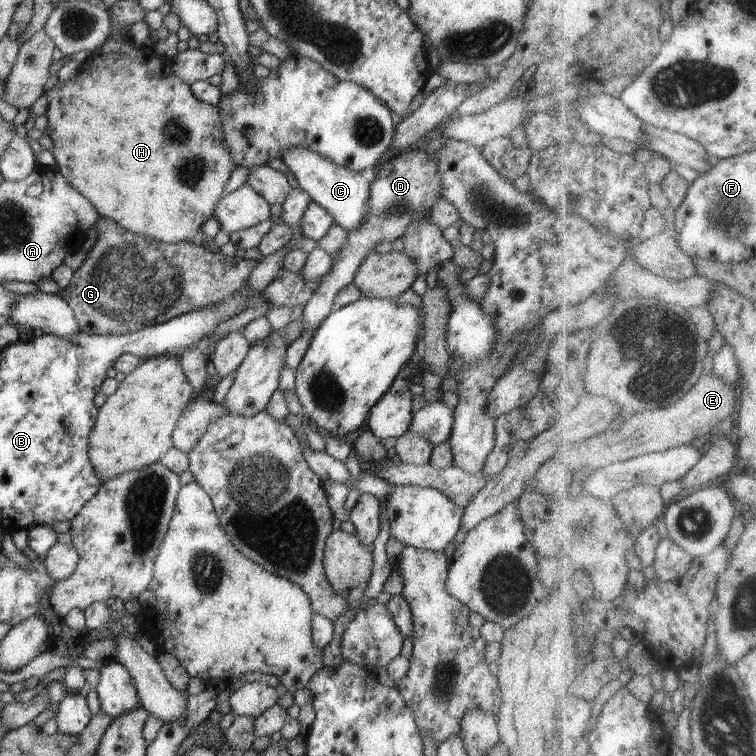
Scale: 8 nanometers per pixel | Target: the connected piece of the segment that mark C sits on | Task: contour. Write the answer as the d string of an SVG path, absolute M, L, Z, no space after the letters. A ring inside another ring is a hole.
M292 147L281 151L280 158L285 162L290 172L298 180L302 189L311 200L319 204L334 219L334 223L347 231L358 228L369 213L369 182L361 173L355 173L324 158L320 153L300 147Z

